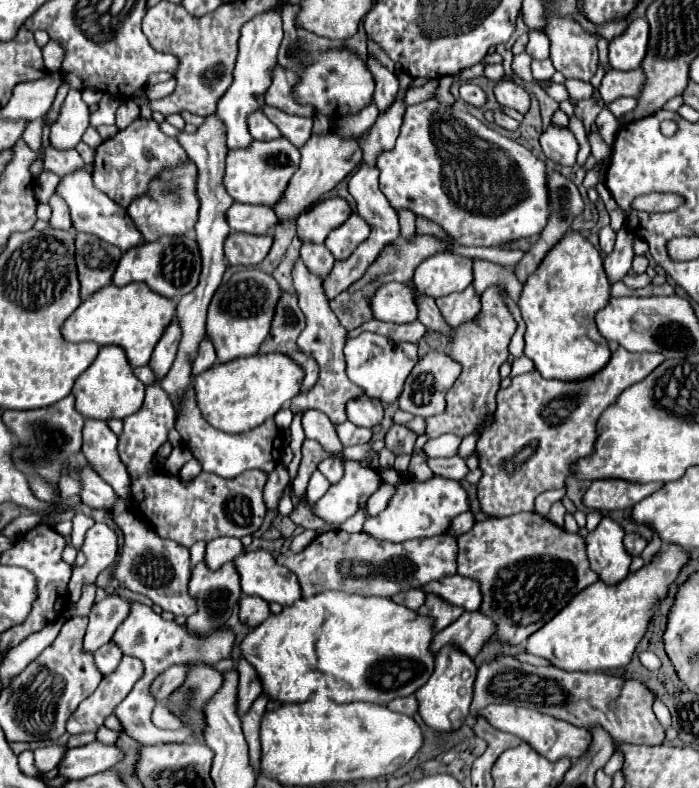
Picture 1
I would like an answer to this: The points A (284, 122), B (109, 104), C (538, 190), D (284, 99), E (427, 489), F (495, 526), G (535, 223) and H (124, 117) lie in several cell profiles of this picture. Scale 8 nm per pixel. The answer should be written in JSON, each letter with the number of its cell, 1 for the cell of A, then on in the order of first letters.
{"A":1,"B":2,"C":3,"D":4,"E":5,"F":6,"G":3,"H":7}

